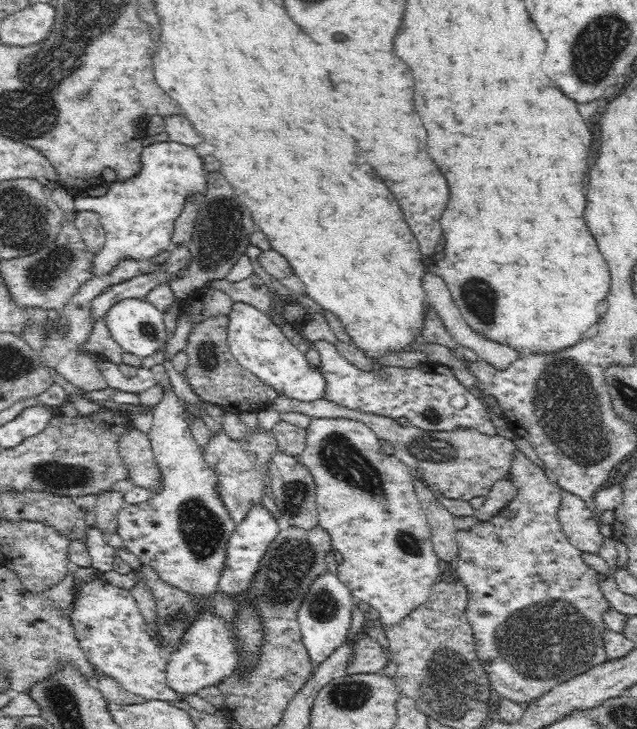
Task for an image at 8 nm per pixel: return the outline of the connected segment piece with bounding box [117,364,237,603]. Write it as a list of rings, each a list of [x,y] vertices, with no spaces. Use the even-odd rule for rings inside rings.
[[[163,364],[154,365],[150,371],[156,383],[163,387],[163,400],[153,410],[152,428],[146,434],[151,443],[152,454],[161,472],[162,486],[153,493],[153,497],[139,505],[125,504],[118,512],[117,532],[123,539],[123,546],[133,552],[146,565],[156,569],[164,581],[192,593],[198,601],[219,590],[219,580],[226,558],[227,544],[237,522],[229,516],[224,501],[217,492],[216,471],[204,460],[200,446],[195,442],[188,424],[184,421],[183,406],[174,393],[170,376]]]

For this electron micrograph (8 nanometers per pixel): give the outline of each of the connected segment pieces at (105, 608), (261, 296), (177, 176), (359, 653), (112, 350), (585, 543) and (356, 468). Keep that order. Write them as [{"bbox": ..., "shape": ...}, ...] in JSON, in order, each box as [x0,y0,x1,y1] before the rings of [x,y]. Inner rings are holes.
[{"bbox":[73,576,185,702],"shape":[[[103,576],[96,582],[82,586],[82,590],[74,593],[75,611],[73,612],[73,626],[81,641],[80,646],[86,653],[86,658],[101,673],[120,683],[123,689],[143,696],[146,700],[159,700],[166,702],[184,702],[185,698],[174,693],[168,685],[166,670],[170,656],[157,643],[153,641],[152,633],[147,629],[147,623],[131,595],[129,588],[121,589],[112,585]]]},{"bbox":[208,273,272,315],"shape":[[[252,273],[249,277],[237,283],[228,283],[225,279],[214,280],[214,282],[209,282],[208,287],[225,292],[232,297],[235,303],[244,302],[256,307],[266,315],[268,315],[270,304],[272,304],[268,286],[256,273]]]},{"bbox":[75,142,209,277],"shape":[[[158,142],[158,144],[152,144],[147,148],[143,148],[141,152],[141,165],[142,169],[140,174],[136,174],[136,178],[130,178],[128,182],[120,182],[116,180],[112,183],[112,187],[109,188],[109,194],[101,196],[101,198],[93,199],[89,196],[79,196],[76,198],[75,210],[77,213],[84,211],[94,211],[99,214],[99,220],[102,225],[104,225],[105,230],[105,242],[104,246],[101,247],[101,250],[96,252],[96,259],[93,259],[93,273],[96,273],[96,276],[108,277],[108,274],[119,265],[120,261],[123,261],[124,258],[132,258],[133,261],[140,260],[150,260],[155,256],[158,256],[164,250],[170,250],[173,247],[172,234],[174,234],[174,224],[176,224],[176,218],[180,218],[180,212],[184,210],[184,204],[188,203],[190,199],[198,199],[199,204],[200,200],[204,199],[209,194],[209,185],[208,185],[208,170],[205,169],[205,160],[200,157],[200,154],[196,152],[196,148],[192,146],[180,145],[178,142]]]},{"bbox":[348,638,386,675],"shape":[[[360,638],[353,647],[353,659],[348,664],[348,675],[379,674],[386,666],[386,654],[380,644],[369,638]]]},{"bbox":[79,318,125,365],"shape":[[[104,318],[96,320],[88,340],[80,344],[79,348],[82,353],[96,354],[119,365],[122,364],[122,354],[125,353],[125,350],[114,340]]]},{"bbox":[557,489,605,555],"shape":[[[563,489],[560,496],[557,518],[564,534],[579,551],[599,555],[605,537],[600,533],[598,521],[588,508],[587,501]]]},{"bbox":[298,417,440,633],"shape":[[[310,417],[312,424],[310,428],[306,429],[306,450],[302,456],[298,456],[298,462],[303,464],[313,476],[315,484],[318,484],[318,518],[319,526],[323,528],[331,538],[331,547],[333,550],[342,554],[342,564],[339,564],[337,568],[337,577],[342,584],[345,584],[350,590],[351,595],[355,601],[363,601],[370,607],[380,612],[380,624],[384,633],[389,630],[390,627],[394,627],[397,623],[400,623],[406,616],[409,616],[412,611],[420,607],[428,600],[428,594],[430,594],[430,588],[440,580],[440,560],[435,553],[434,548],[430,546],[432,539],[430,538],[430,526],[428,526],[428,520],[426,520],[426,513],[420,506],[418,495],[416,495],[416,485],[414,485],[414,479],[410,474],[410,467],[402,462],[395,455],[386,455],[382,451],[382,440],[378,438],[378,435],[368,428],[363,422],[348,419],[348,418],[316,418]]]}]

